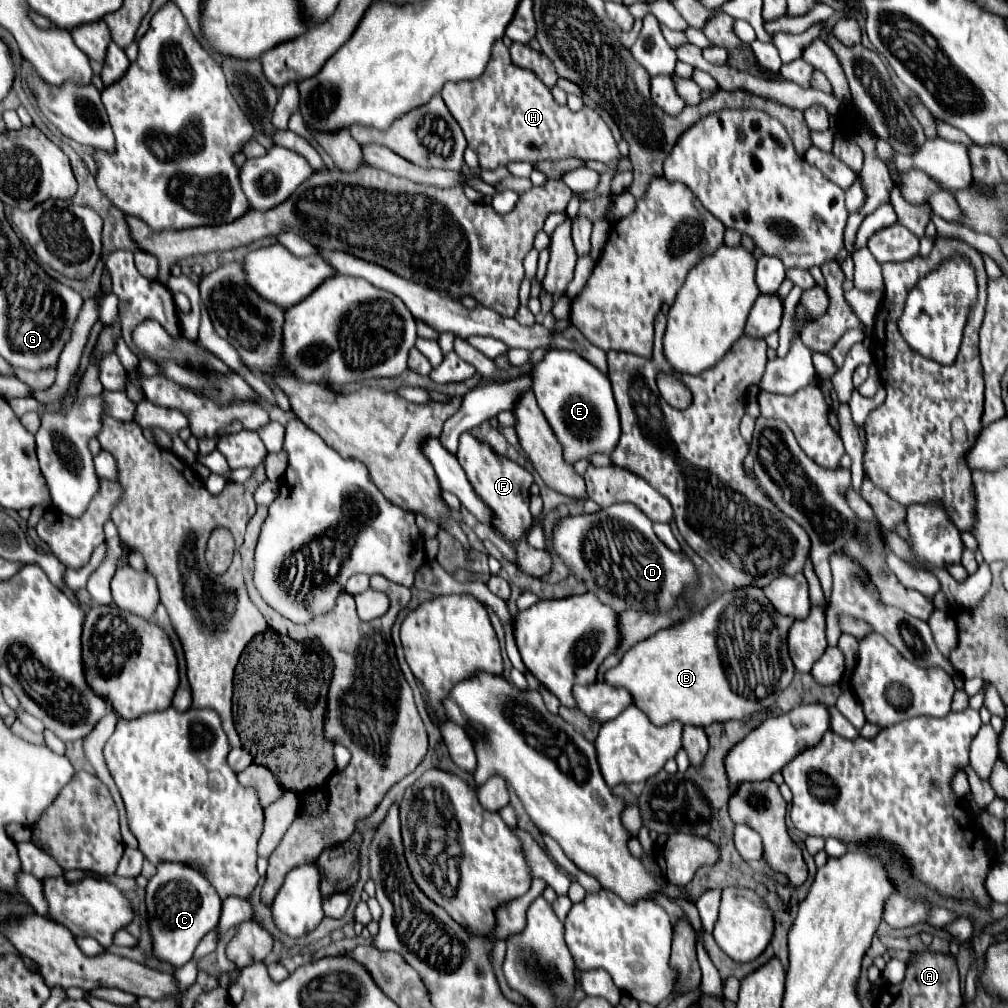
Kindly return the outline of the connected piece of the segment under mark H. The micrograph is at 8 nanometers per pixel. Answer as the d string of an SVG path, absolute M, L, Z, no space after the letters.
M498 39L492 45L492 57L488 61L486 71L478 79L472 79L472 81L446 83L442 87L442 99L446 107L450 109L450 113L454 115L454 119L458 121L458 125L462 127L468 147L478 155L482 169L492 171L496 167L502 167L514 161L526 161L526 163L536 165L546 159L558 161L558 159L568 159L568 157L576 157L582 161L596 159L602 163L614 163L622 159L618 145L612 137L612 131L602 121L602 117L588 105L584 105L580 111L570 111L566 105L558 105L550 89L540 81L540 77L534 71L522 69L512 63L510 51L502 43L502 39Z

